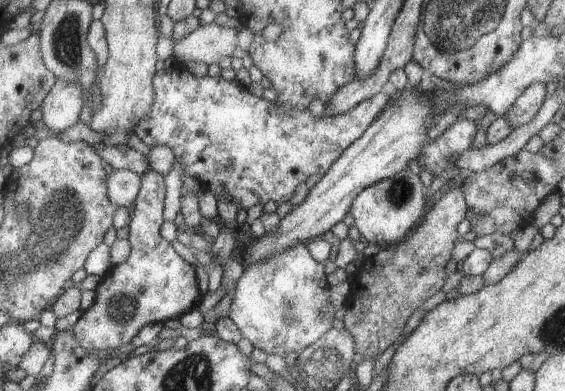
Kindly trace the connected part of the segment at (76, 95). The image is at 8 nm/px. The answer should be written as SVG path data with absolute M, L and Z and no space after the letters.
M57 79L50 94L41 104L42 118L46 127L52 132L64 132L80 121L84 106L84 92L78 82Z

